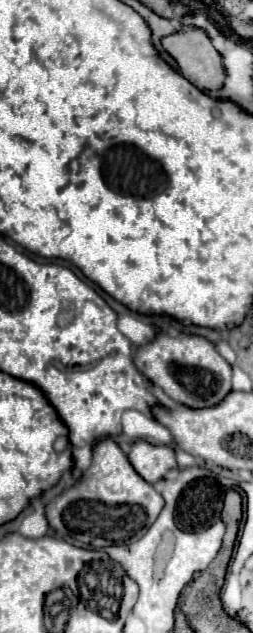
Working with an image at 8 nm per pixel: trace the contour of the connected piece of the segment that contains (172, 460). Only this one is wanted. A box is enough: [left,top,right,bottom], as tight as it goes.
[129,440,177,484]

